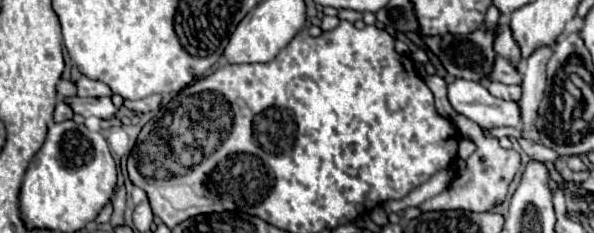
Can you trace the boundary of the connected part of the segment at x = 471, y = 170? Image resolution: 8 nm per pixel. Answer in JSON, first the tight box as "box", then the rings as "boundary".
{"box":[420,116,520,212],"boundary":[[[456,116],[454,126],[460,130],[462,136],[470,138],[476,144],[476,152],[466,160],[466,170],[452,180],[452,190],[444,190],[442,194],[426,200],[420,208],[424,212],[428,210],[470,210],[470,212],[486,212],[492,210],[496,204],[500,204],[506,198],[506,188],[512,182],[514,174],[520,170],[520,154],[510,148],[502,148],[498,140],[484,138],[480,126],[466,116]]]}

